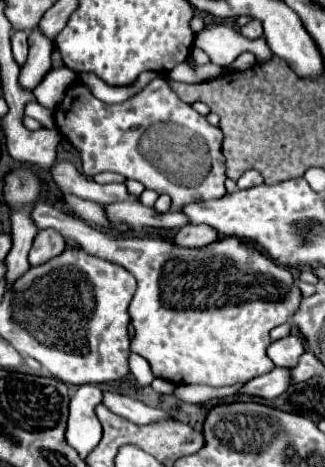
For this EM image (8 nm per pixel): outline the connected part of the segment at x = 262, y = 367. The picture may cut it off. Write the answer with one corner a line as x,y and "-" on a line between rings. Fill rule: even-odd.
47,202
34,206
31,220
39,230
55,228
87,254
115,262
135,276
137,292
129,304
135,328
131,350
151,364
157,378
173,384
233,386
271,372
273,362
265,354
271,344
269,330
291,318
301,292
291,270
275,264
253,244
223,238
203,248
179,248
159,238
113,238
-
169,256
171,288
161,288

